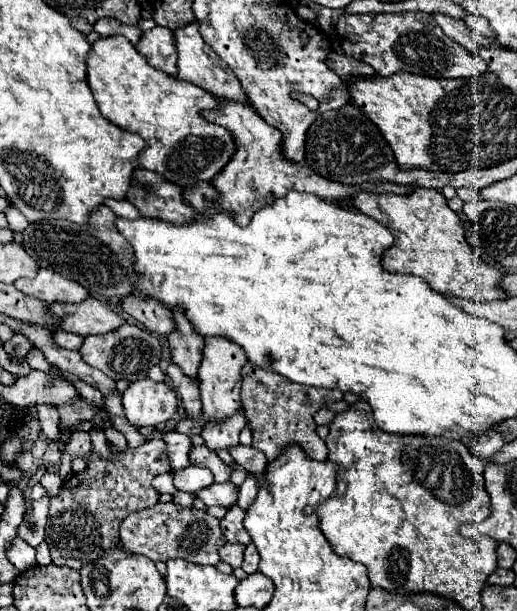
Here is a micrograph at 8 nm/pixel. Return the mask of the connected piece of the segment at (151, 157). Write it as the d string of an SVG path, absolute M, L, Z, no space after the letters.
M101 37L93 43L87 73L101 115L117 127L147 139L147 149L139 155L141 169L155 171L167 181L187 187L199 181L211 181L235 155L231 131L201 117L201 111L219 109L215 97L195 83L179 81L151 67L125 37Z

